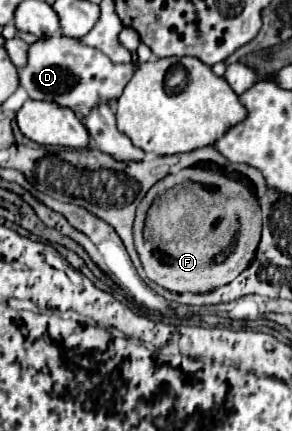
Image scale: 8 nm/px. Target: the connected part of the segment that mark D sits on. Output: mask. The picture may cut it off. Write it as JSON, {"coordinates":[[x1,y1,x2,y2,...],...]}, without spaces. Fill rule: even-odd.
{"coordinates":[[50,37,30,45,28,65,18,71,20,87,28,91,32,99,52,99,64,107,76,111,82,119,98,103,108,103,112,97,120,97,126,83,132,79,138,63,116,65,98,49,82,45,72,37]]}

